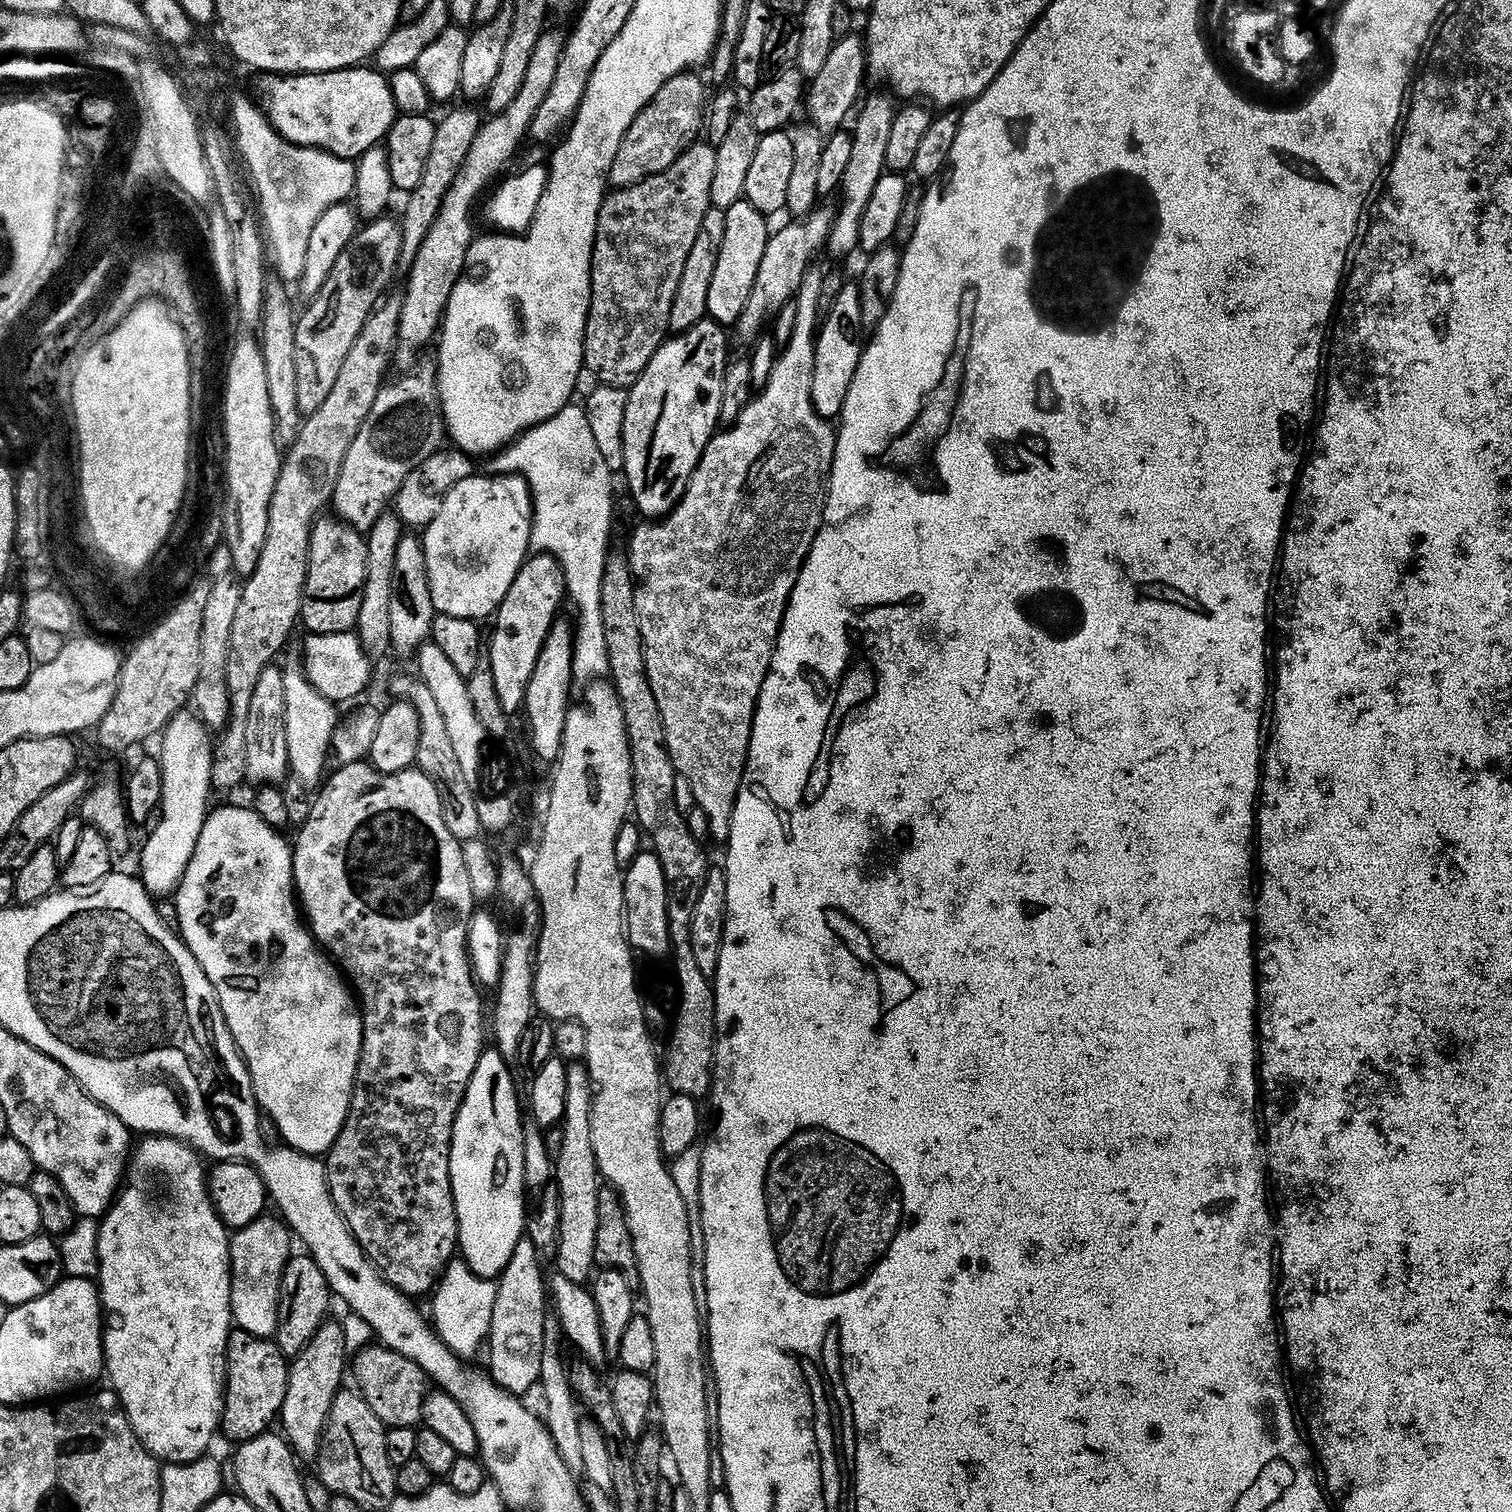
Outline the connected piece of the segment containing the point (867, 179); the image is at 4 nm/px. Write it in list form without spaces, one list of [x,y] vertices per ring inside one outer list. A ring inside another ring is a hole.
[[[876,90],[873,96],[865,95],[858,111],[855,113],[856,125],[850,128],[852,147],[850,162],[842,174],[838,195],[840,195],[840,208],[835,209],[836,217],[830,228],[826,252],[832,256],[848,256],[858,248],[858,226],[862,222],[862,210],[866,210],[866,202],[870,202],[870,193],[878,178],[883,176],[886,169],[886,145],[890,135],[890,122],[894,122],[897,105],[892,104],[893,97],[887,91]]]

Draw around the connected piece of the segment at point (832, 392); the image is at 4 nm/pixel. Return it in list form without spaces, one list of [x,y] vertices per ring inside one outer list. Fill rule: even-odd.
[[[845,282],[838,292],[826,320],[818,324],[816,345],[814,346],[814,378],[810,378],[810,398],[814,410],[825,418],[839,417],[842,406],[846,402],[846,390],[850,390],[850,382],[854,378],[854,370],[858,370],[860,355],[865,345],[860,339],[866,336],[862,326],[862,306],[860,305],[860,289],[855,283]]]

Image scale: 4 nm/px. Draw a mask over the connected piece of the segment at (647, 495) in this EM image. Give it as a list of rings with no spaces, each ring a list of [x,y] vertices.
[[[705,318],[694,322],[694,326],[685,332],[669,335],[658,350],[654,350],[654,358],[646,362],[646,370],[642,370],[642,374],[627,389],[625,421],[622,422],[622,450],[625,452],[622,476],[628,479],[628,492],[637,510],[644,515],[641,517],[667,516],[668,511],[682,498],[702,450],[717,431],[724,369],[730,359],[728,336],[724,332],[727,332],[725,325]]]

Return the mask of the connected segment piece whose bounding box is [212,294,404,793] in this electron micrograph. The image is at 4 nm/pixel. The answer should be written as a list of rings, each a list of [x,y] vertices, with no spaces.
[[[403,295],[391,296],[381,299],[366,318],[362,330],[358,330],[358,338],[354,338],[354,346],[350,346],[346,359],[342,361],[334,386],[330,389],[330,395],[322,402],[322,406],[318,406],[318,410],[309,412],[303,417],[296,439],[291,441],[283,453],[278,482],[274,486],[274,494],[268,511],[266,542],[262,546],[258,566],[243,581],[238,598],[238,611],[234,613],[234,623],[230,626],[230,650],[226,654],[226,682],[230,698],[230,714],[228,725],[215,737],[212,745],[212,786],[217,793],[228,792],[231,788],[238,787],[240,783],[245,783],[246,718],[250,718],[250,698],[254,694],[254,686],[262,670],[266,670],[266,666],[273,663],[277,659],[275,656],[283,650],[292,627],[297,627],[300,618],[300,603],[304,597],[312,523],[325,511],[326,505],[331,501],[332,491],[338,482],[338,474],[342,470],[342,458],[346,458],[346,450],[350,450],[350,442],[354,442],[354,434],[358,434],[362,422],[366,422],[366,414],[370,414],[370,406],[374,406],[374,398],[378,398],[380,389],[386,383],[384,371],[387,370],[388,364],[390,368],[390,361],[396,353],[398,318],[402,314],[404,301]]]

